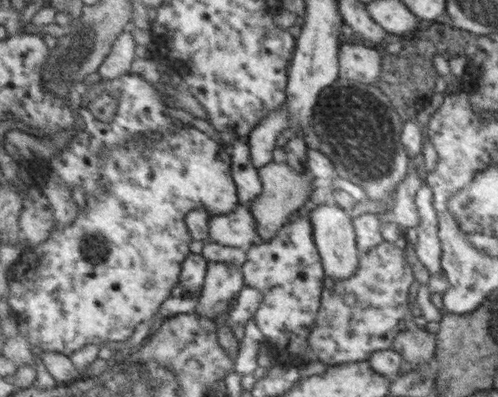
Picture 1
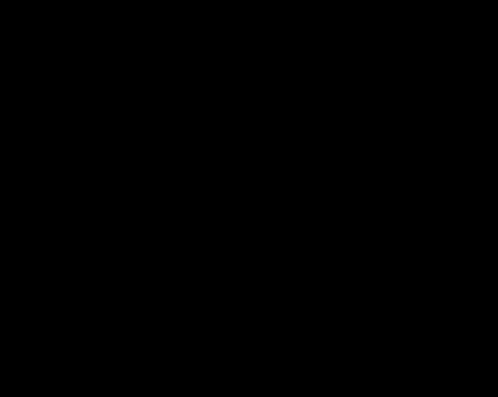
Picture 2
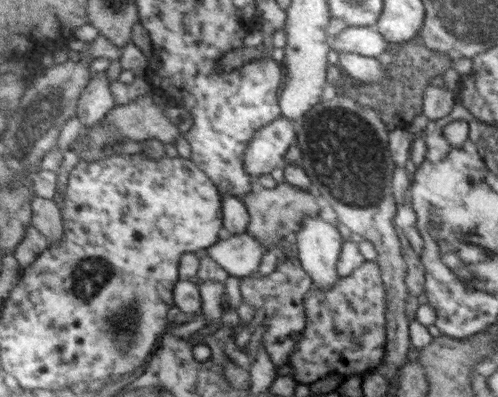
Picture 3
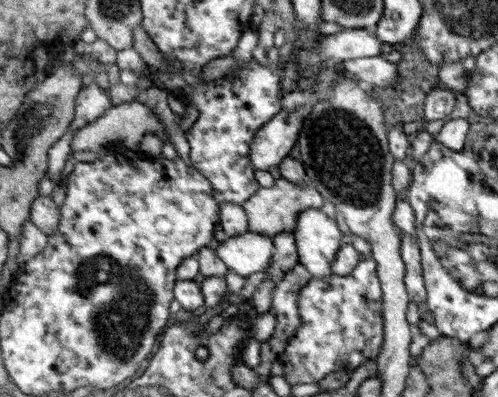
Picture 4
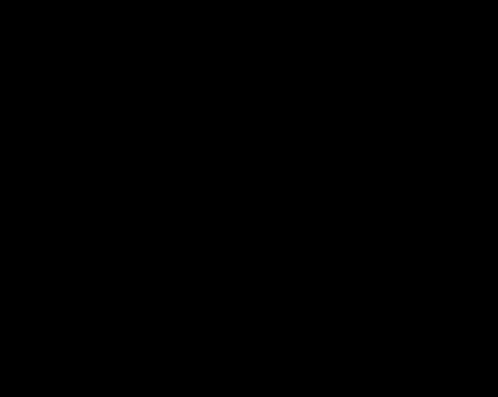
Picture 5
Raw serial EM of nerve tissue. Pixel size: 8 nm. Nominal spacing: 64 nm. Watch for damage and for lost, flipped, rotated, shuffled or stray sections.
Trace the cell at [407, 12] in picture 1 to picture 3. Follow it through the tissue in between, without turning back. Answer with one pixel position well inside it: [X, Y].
[369, 42]

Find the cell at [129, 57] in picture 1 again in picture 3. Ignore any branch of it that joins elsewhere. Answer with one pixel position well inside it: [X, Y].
[98, 101]

